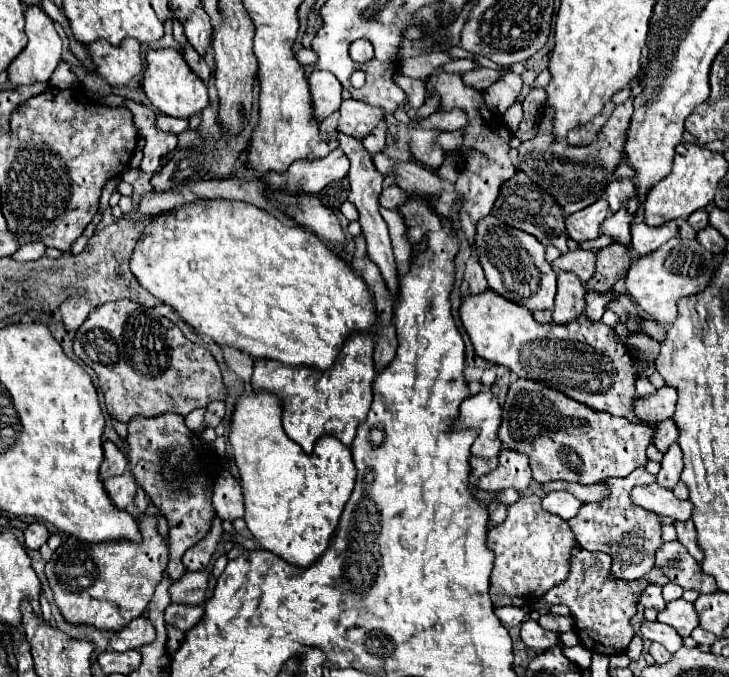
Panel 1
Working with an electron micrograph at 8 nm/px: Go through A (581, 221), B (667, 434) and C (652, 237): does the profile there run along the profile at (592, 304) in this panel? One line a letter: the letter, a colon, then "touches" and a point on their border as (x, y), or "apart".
A: apart
B: apart
C: apart

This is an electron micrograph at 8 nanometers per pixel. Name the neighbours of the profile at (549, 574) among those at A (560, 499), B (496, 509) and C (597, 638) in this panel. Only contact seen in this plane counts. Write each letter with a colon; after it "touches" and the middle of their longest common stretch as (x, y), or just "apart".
A: touches (551, 513)
B: touches (503, 520)
C: touches (565, 578)

